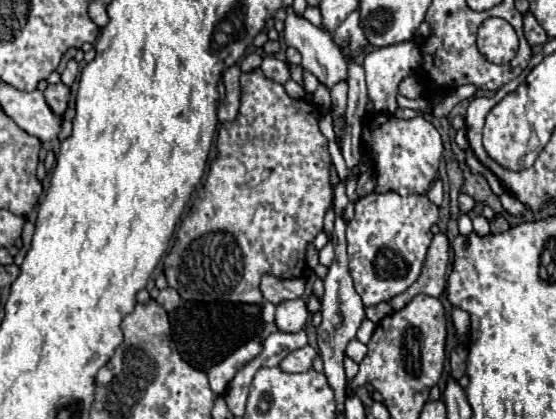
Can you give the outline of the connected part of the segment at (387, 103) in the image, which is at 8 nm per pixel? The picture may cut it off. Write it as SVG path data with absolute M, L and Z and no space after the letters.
M413 40L377 48L365 56L363 68L367 74L367 90L369 90L369 98L375 106L375 112L393 114L397 110L397 94L399 94L401 80L419 72L419 68L421 68L421 48Z

